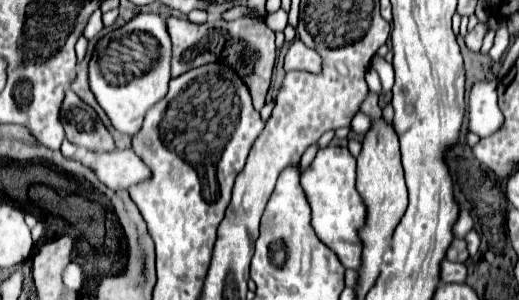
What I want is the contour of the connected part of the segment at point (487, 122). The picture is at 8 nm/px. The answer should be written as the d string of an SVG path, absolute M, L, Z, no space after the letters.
M474 82L468 96L468 132L490 136L502 126L502 120L496 102L496 82Z

